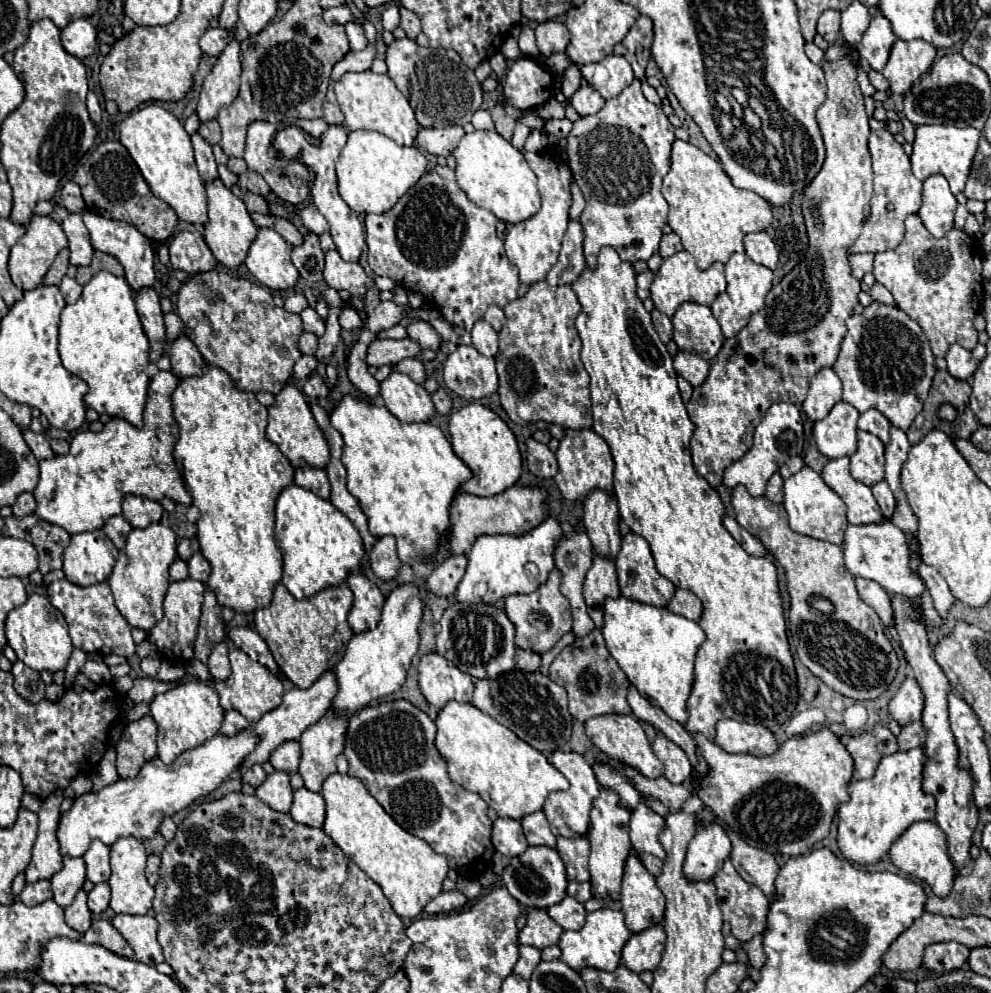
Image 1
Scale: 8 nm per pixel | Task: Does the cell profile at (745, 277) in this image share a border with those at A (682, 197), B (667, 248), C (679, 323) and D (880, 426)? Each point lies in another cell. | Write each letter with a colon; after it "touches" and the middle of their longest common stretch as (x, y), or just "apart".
A: touches (732, 254)
B: apart
C: touches (717, 322)
D: apart

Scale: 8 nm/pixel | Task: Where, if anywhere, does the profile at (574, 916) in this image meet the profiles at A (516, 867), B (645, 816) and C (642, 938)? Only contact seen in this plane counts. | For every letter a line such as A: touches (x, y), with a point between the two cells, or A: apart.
A: touches (556, 903)
B: apart
C: apart

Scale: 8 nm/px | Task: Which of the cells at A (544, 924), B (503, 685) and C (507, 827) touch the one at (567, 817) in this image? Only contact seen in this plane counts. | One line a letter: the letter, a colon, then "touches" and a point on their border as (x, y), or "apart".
A: apart
B: touches (554, 751)
C: apart

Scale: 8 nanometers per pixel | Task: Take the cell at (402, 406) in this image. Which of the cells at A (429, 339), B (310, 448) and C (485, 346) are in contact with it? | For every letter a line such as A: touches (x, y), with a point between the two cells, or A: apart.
A: apart
B: apart
C: apart

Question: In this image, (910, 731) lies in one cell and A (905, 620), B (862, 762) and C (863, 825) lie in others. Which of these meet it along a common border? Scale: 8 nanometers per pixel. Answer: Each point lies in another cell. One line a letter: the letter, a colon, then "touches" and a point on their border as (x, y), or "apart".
A: touches (924, 731)
B: touches (896, 743)
C: touches (910, 749)

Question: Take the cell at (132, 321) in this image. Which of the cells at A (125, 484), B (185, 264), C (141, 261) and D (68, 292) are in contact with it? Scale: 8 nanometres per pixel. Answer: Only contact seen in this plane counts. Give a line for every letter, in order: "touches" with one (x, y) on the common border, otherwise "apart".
A: touches (142, 414)
B: apart
C: touches (128, 283)
D: touches (78, 298)

